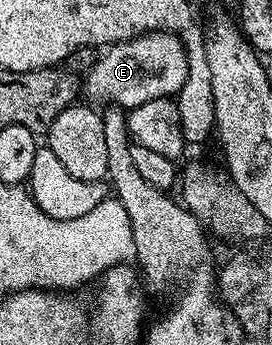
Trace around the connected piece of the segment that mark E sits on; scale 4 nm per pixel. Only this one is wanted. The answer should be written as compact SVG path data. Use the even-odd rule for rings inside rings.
M164 31L140 33L138 37L133 37L130 41L118 41L116 45L110 45L102 52L99 61L84 74L83 93L84 96L90 97L86 97L90 102L109 101L105 103L112 103L114 106L128 111L143 103L151 103L151 99L172 98L174 95L180 94L188 74L189 60L180 37Z

